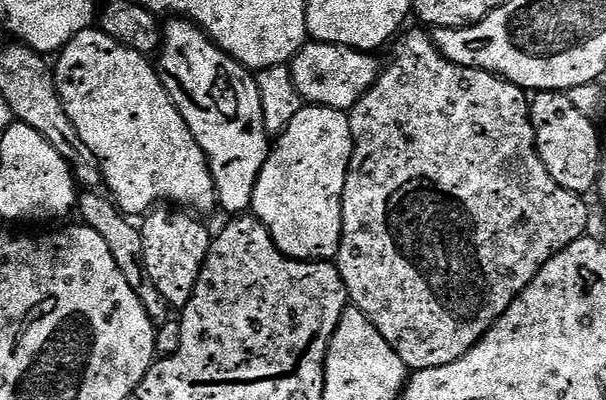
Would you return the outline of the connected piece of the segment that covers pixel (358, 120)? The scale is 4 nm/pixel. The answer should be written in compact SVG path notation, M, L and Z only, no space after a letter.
M408 31L393 44L394 60L387 67L385 64L381 68L377 81L348 113L354 152L344 185L342 240L338 246L336 266L346 286L349 302L359 307L364 317L368 317L368 321L376 325L380 337L384 337L384 341L392 345L396 357L400 357L400 361L404 361L404 365L411 372L416 372L448 365L464 357L468 349L475 347L486 336L490 326L536 277L536 273L540 273L540 269L544 269L544 265L548 265L548 261L552 261L556 253L568 249L568 245L587 234L590 211L586 208L587 200L583 196L556 185L548 169L544 169L544 161L540 161L534 144L527 92L491 71L481 71L478 67L465 67L448 61L438 52L433 42L428 41L428 35L422 31Z

